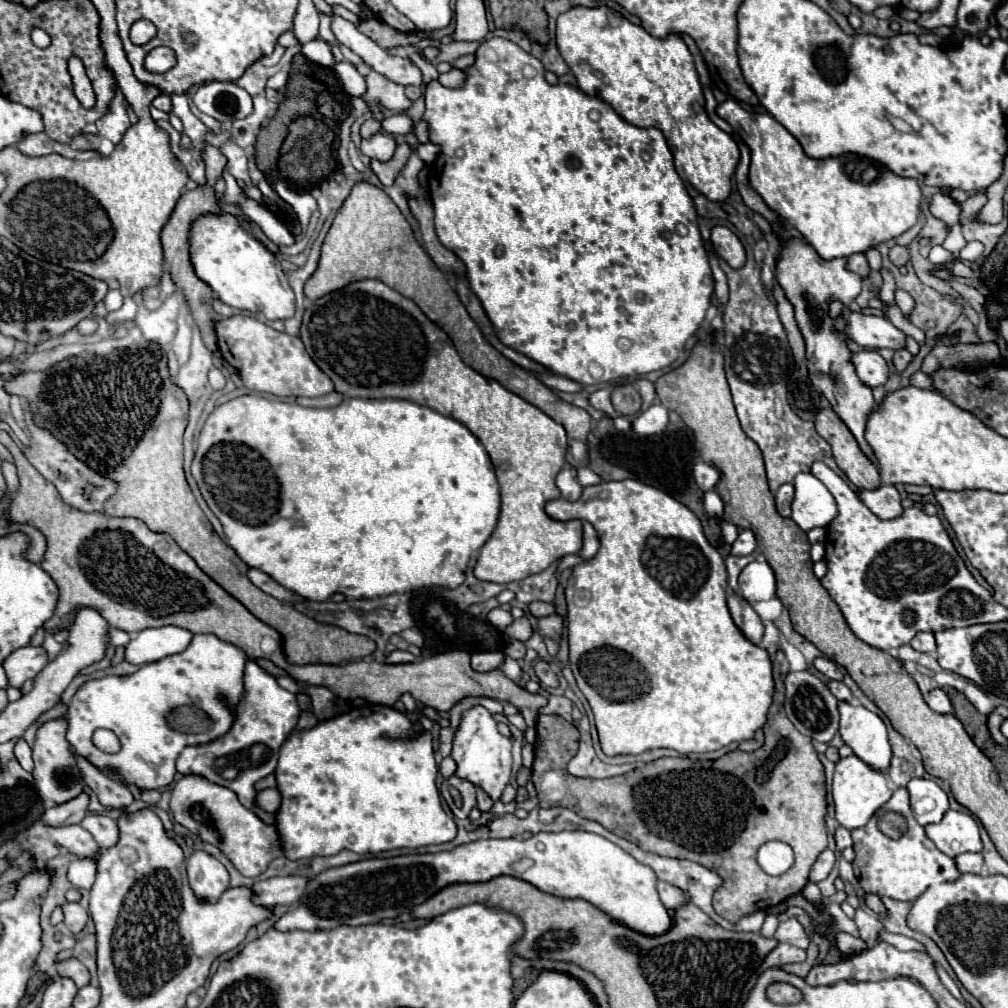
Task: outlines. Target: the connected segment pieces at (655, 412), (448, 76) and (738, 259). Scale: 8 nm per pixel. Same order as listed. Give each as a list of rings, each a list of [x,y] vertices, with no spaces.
[[[654,403],[650,405],[646,411],[642,411],[634,421],[632,421],[632,429],[638,433],[638,435],[656,435],[660,431],[664,431],[668,423],[668,411],[666,407],[662,407],[660,403]]]
[[[452,69],[448,73],[442,73],[438,77],[438,81],[444,85],[444,87],[450,87],[450,89],[456,89],[456,87],[462,87],[464,81],[466,81],[466,73],[462,69]]]
[[[726,227],[712,229],[712,245],[718,257],[722,257],[732,269],[740,269],[746,265],[746,251],[740,239]]]

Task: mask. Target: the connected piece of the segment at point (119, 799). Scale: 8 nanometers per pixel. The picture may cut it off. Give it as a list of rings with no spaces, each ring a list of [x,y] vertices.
[[[76,751],[74,753],[74,759],[76,759],[76,765],[82,773],[82,779],[84,783],[98,795],[100,803],[104,807],[112,807],[112,809],[126,809],[128,805],[134,803],[134,797],[132,793],[122,785],[122,783],[116,783],[112,781],[110,777],[106,777],[100,769],[96,769],[86,757],[78,755]]]

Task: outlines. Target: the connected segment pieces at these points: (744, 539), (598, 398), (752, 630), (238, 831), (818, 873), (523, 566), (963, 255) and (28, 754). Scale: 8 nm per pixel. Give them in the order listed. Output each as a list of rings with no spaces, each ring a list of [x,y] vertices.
[[[742,529],[732,545],[732,555],[750,555],[756,549],[756,537],[750,529]]]
[[[608,385],[608,387],[600,389],[600,391],[594,391],[594,393],[590,395],[590,403],[592,403],[592,407],[596,407],[596,409],[608,413],[610,417],[618,417],[616,409],[614,409],[612,403],[610,403],[610,393],[612,393],[612,389],[614,389],[614,387]]]
[[[730,593],[728,607],[730,607],[732,619],[738,625],[738,629],[746,635],[746,639],[750,639],[752,643],[758,645],[764,635],[764,625],[762,625],[760,615],[752,609],[752,605],[744,597],[740,597],[736,593]]]
[[[184,775],[180,781],[176,781],[172,789],[170,811],[174,819],[190,833],[206,843],[216,845],[246,877],[258,877],[274,859],[282,855],[276,827],[266,825],[254,811],[242,807],[236,793],[208,781],[202,775]]]
[[[824,849],[824,851],[820,853],[820,857],[816,859],[812,871],[810,871],[810,881],[812,881],[812,883],[818,883],[818,881],[826,879],[826,877],[830,875],[834,863],[836,863],[836,855],[834,855],[834,851]]]
[[[378,279],[356,281],[320,297],[306,309],[300,339],[304,341],[308,355],[332,379],[338,393],[362,399],[408,399],[464,423],[482,441],[496,467],[502,507],[492,537],[480,549],[480,557],[474,567],[476,577],[492,583],[520,581],[528,575],[548,569],[564,555],[578,553],[582,549],[582,523],[578,519],[556,521],[544,511],[544,505],[550,499],[560,497],[560,489],[556,487],[554,479],[566,461],[568,443],[564,427],[516,393],[504,389],[498,381],[486,379],[468,367],[458,357],[450,337],[438,325],[434,325],[414,301],[406,299]]]
[[[973,241],[966,244],[966,246],[960,251],[958,259],[961,261],[968,261],[978,258],[982,255],[984,246],[982,243]]]
[[[20,739],[20,741],[16,743],[16,747],[14,747],[14,755],[16,755],[18,763],[20,763],[20,765],[22,765],[26,771],[34,771],[32,749],[30,749],[30,745],[28,745],[24,739]]]

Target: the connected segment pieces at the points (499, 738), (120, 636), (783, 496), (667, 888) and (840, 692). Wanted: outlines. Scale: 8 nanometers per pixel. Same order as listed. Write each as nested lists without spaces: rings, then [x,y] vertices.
[[[474,707],[466,711],[462,715],[462,723],[454,737],[454,749],[452,749],[452,759],[458,765],[456,777],[468,779],[470,783],[482,787],[492,801],[498,801],[504,787],[510,781],[510,767],[512,767],[510,749],[512,749],[510,739],[498,733],[496,721],[484,707]]]
[[[110,629],[110,643],[114,647],[126,647],[130,641],[130,635],[126,631],[120,631],[120,629]]]
[[[784,483],[778,491],[776,491],[776,509],[780,515],[788,517],[790,515],[790,503],[794,499],[794,485],[792,483]]]
[[[666,881],[658,883],[658,893],[660,893],[660,899],[662,899],[664,907],[670,909],[670,911],[674,911],[674,909],[678,909],[678,907],[682,907],[682,905],[686,905],[690,901],[686,891],[682,891],[680,887],[670,885]]]
[[[828,681],[826,685],[828,685],[828,689],[832,691],[832,695],[834,695],[836,699],[840,699],[840,701],[850,701],[852,693],[850,693],[850,689],[848,689],[842,681]]]

